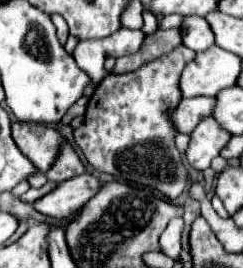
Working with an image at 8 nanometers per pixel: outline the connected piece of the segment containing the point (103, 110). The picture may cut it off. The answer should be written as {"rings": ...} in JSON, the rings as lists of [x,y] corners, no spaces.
{"rings":[[[177,46],[173,52],[143,64],[135,72],[109,74],[97,84],[87,104],[85,122],[75,130],[77,146],[93,168],[129,182],[157,188],[171,200],[175,200],[189,186],[183,154],[173,142],[177,132],[169,122],[169,112],[181,102],[179,76],[185,64],[193,58],[193,50]]]}

